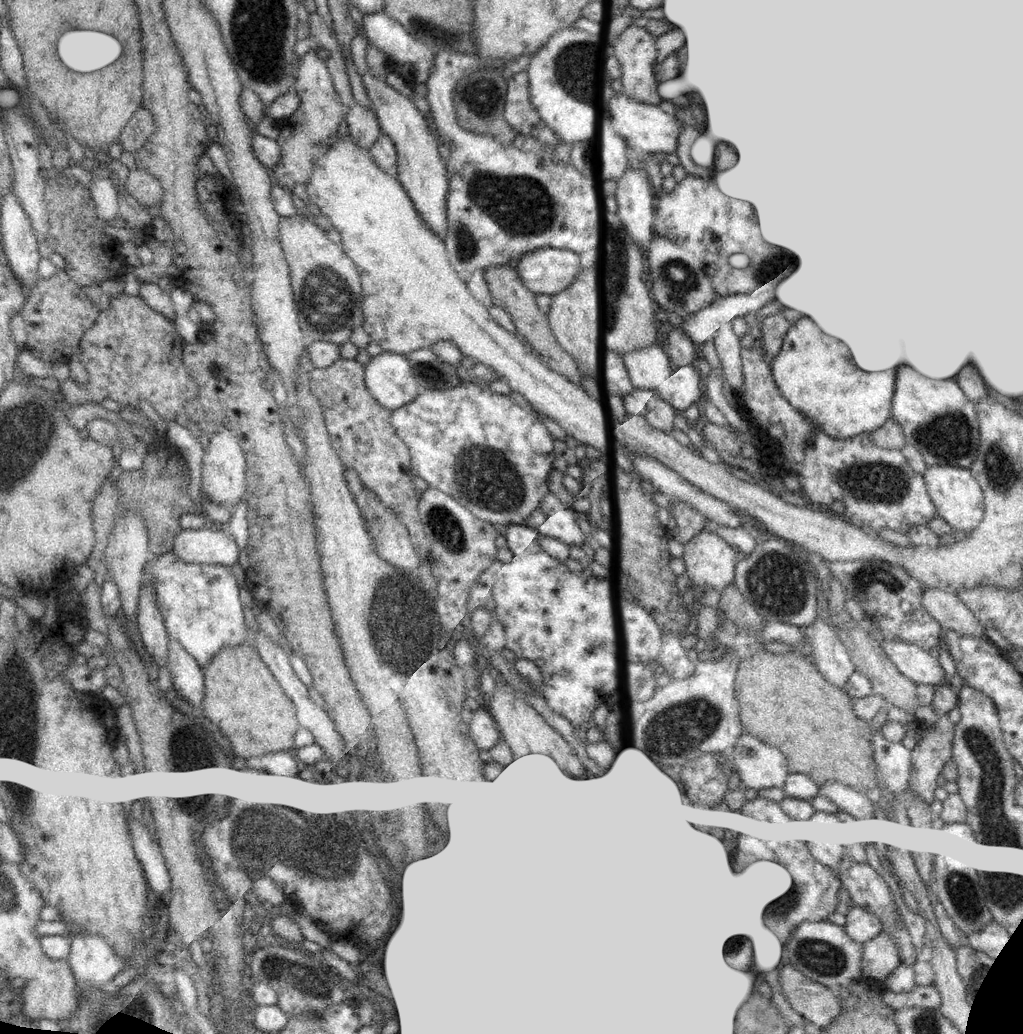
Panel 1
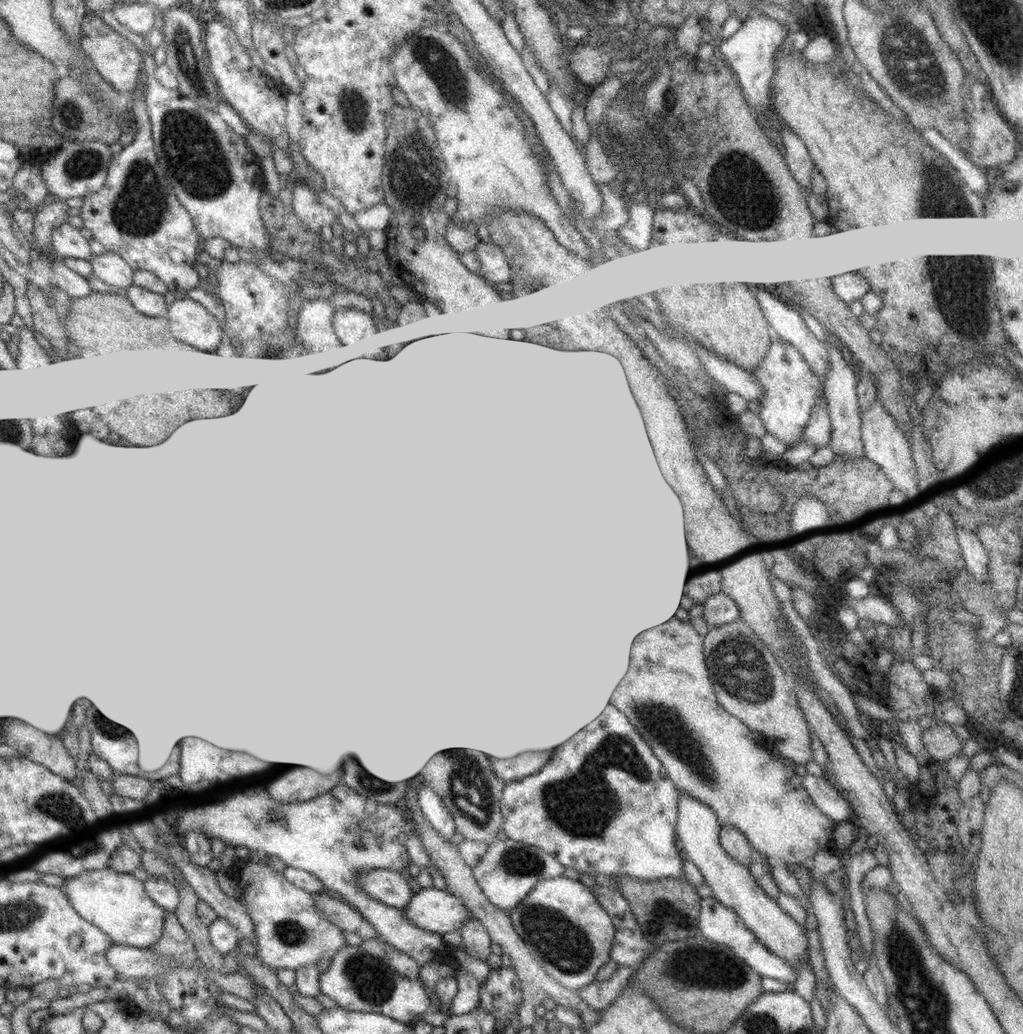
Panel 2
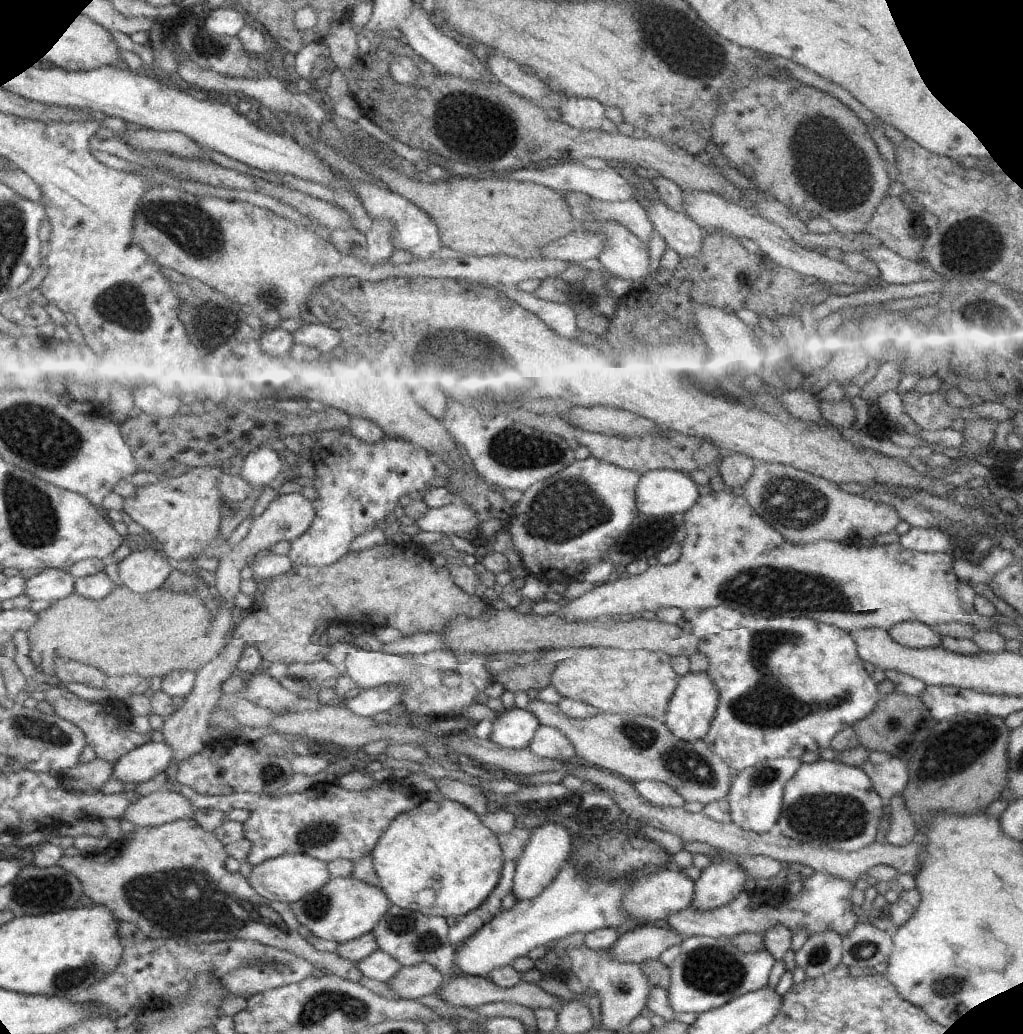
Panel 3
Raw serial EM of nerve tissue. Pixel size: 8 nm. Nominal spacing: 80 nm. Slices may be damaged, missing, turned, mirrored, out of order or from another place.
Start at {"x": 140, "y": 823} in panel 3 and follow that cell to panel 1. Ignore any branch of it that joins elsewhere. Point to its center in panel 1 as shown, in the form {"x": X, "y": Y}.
{"x": 953, "y": 615}

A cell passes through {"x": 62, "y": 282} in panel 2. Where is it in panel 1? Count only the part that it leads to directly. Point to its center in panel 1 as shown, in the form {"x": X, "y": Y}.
{"x": 857, "y": 802}

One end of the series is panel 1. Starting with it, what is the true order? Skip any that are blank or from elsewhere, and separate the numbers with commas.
1, 2, 3

